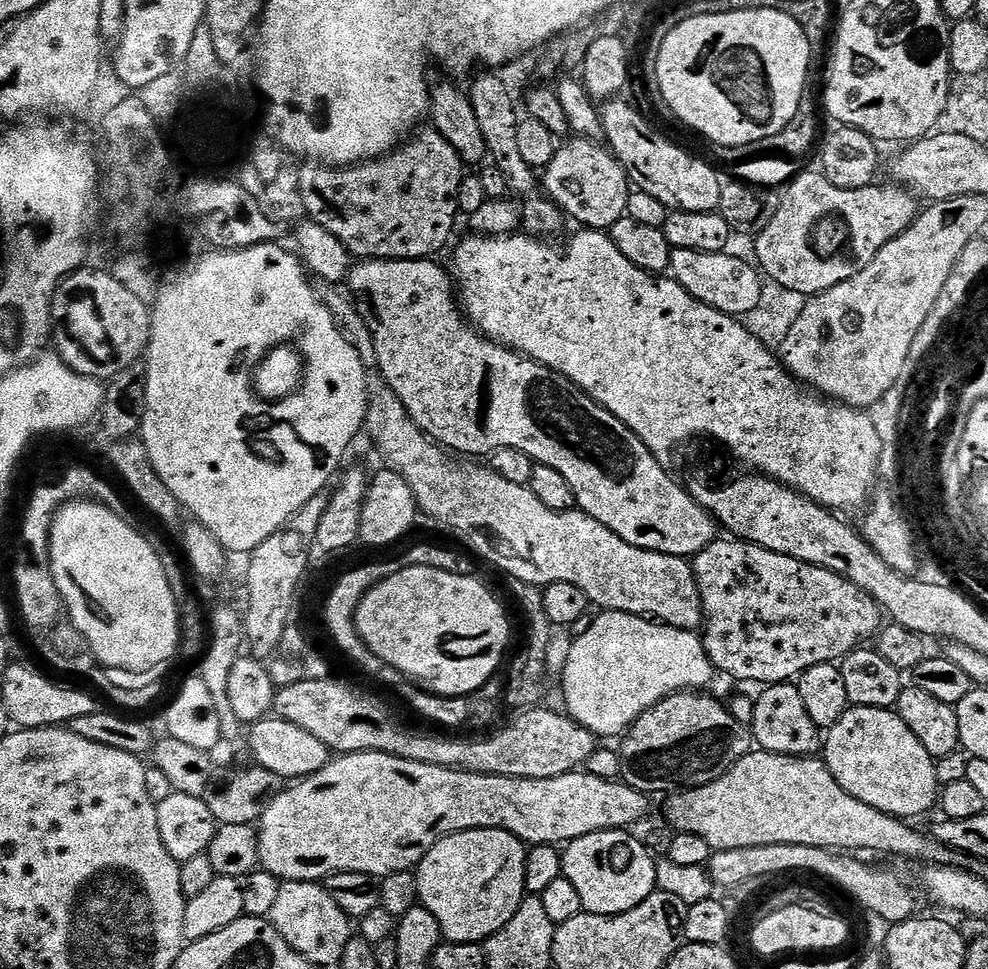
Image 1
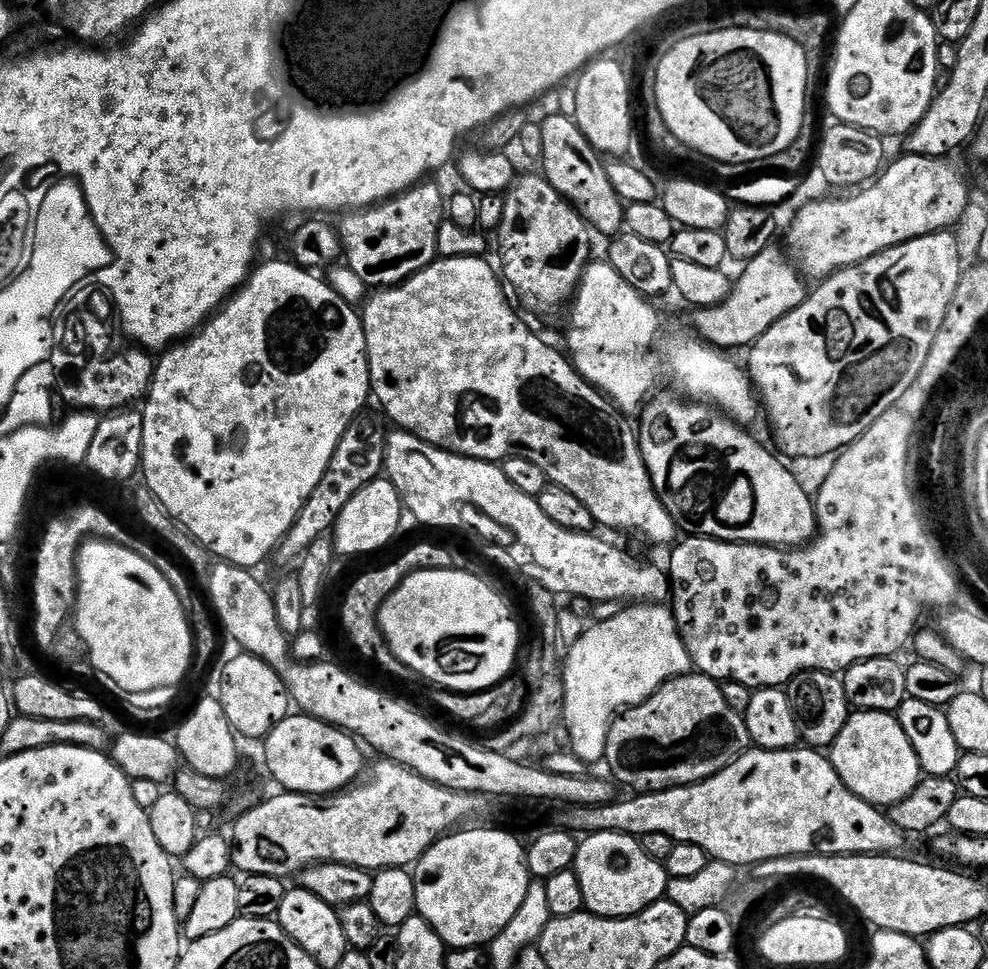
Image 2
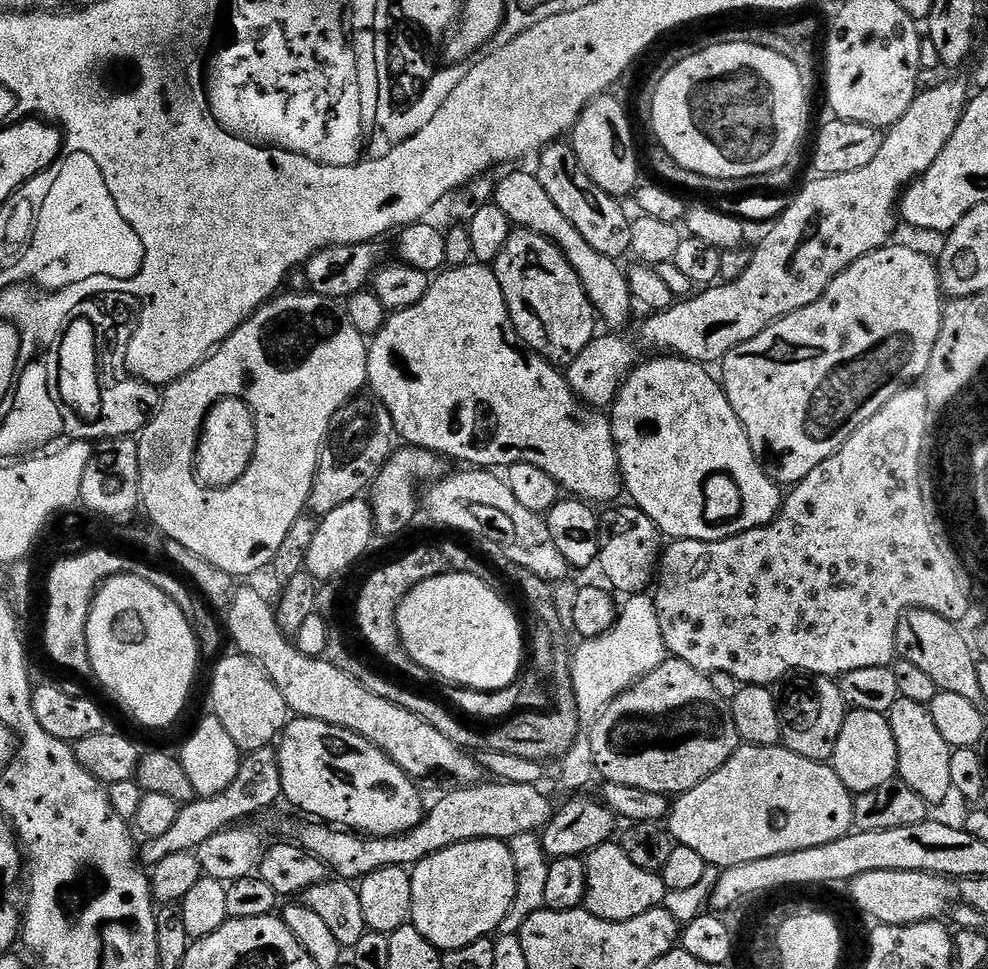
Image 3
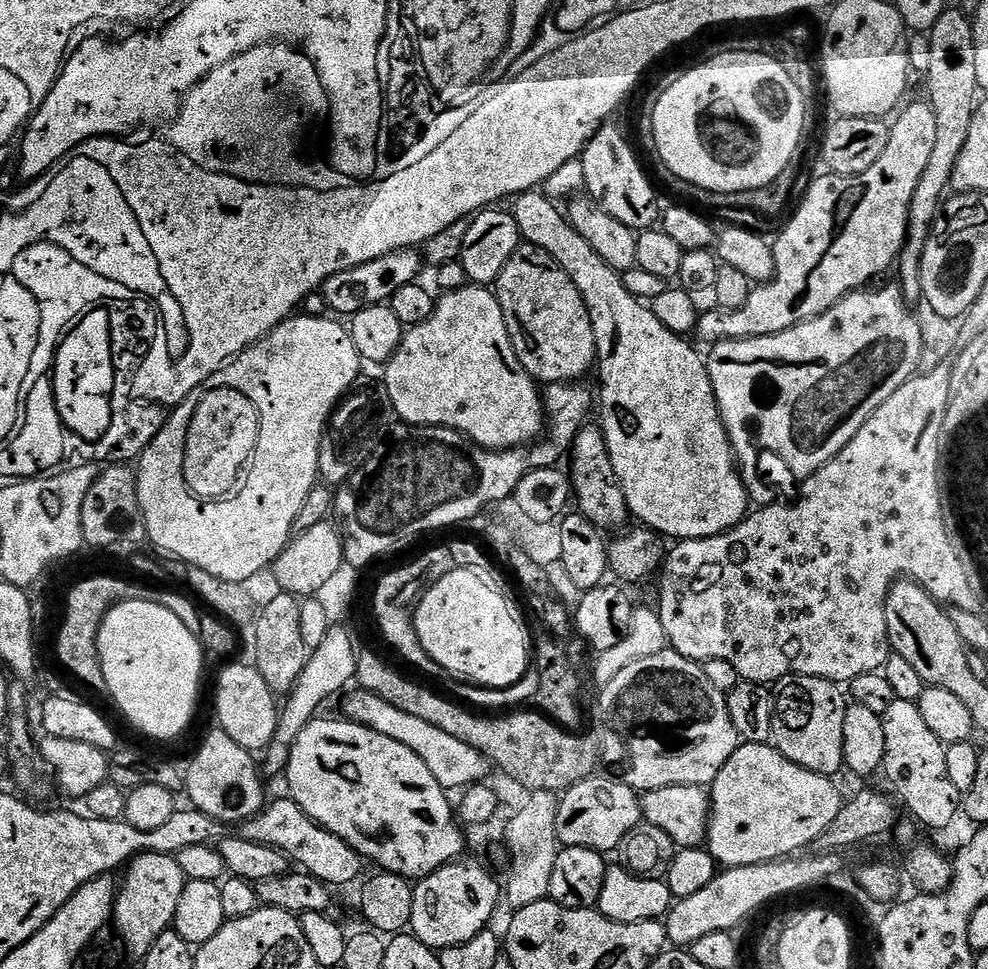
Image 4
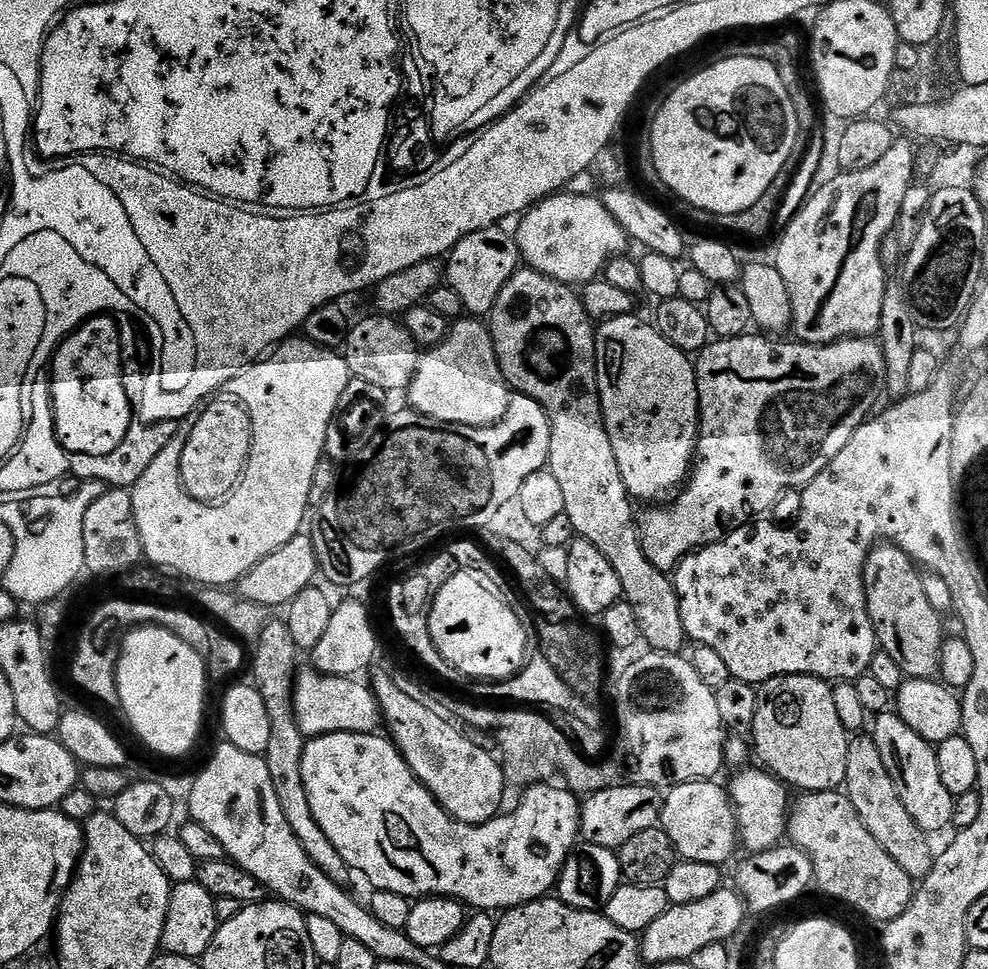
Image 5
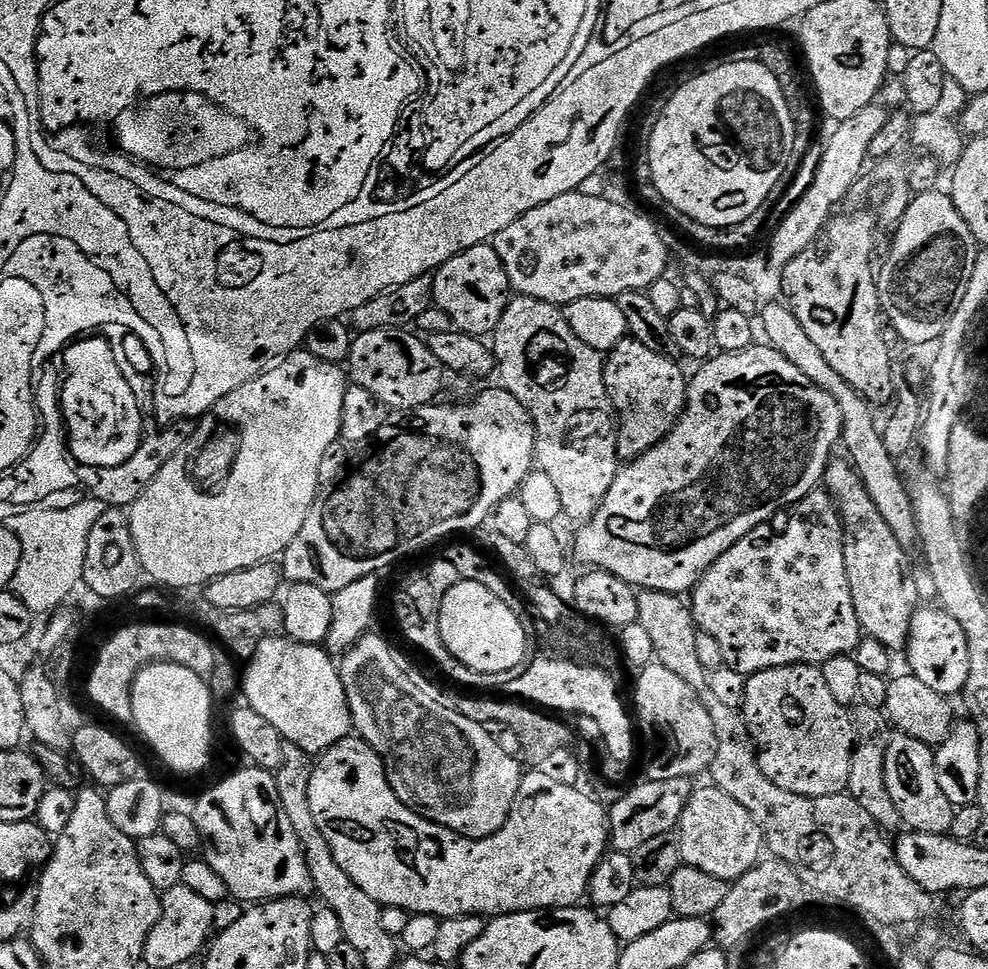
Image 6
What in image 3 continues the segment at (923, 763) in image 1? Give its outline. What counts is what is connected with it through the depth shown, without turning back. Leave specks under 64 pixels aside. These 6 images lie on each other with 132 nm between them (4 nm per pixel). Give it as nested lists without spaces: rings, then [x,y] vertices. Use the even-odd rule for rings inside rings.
[[[870,710],[849,711],[842,722],[842,734],[838,734],[830,763],[838,778],[853,794],[878,790],[878,786],[886,786],[886,782],[897,779],[898,746],[887,715]]]

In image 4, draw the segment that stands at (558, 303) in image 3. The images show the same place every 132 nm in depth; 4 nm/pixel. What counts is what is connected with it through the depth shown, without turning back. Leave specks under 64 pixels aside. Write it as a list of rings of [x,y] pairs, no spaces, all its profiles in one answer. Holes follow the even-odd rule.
[[[524,242],[514,250],[510,262],[496,279],[494,291],[498,302],[502,306],[502,318],[506,318],[506,330],[510,334],[510,342],[514,342],[514,350],[518,354],[518,362],[532,375],[533,380],[541,385],[570,384],[583,381],[588,371],[593,371],[596,359],[596,339],[594,326],[590,322],[590,314],[586,310],[586,302],[582,294],[574,286],[574,282],[554,262],[546,250],[535,248]]]

